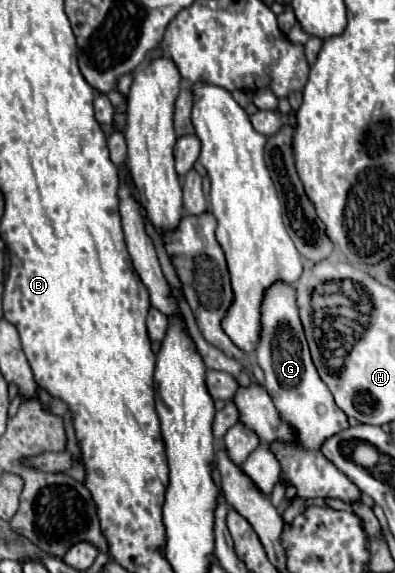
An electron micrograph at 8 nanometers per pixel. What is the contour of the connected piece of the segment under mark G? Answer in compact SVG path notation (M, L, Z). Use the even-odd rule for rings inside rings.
M275 283L263 301L261 307L261 339L255 349L257 363L265 373L265 389L271 395L279 419L293 429L293 437L289 441L271 441L269 449L277 457L281 465L281 483L285 487L295 487L297 495L291 499L289 505L283 507L281 517L287 525L293 525L293 519L307 511L307 501L317 497L331 497L341 499L345 503L361 501L361 489L351 483L351 479L341 473L323 453L323 443L349 429L347 415L335 405L331 391L319 379L315 365L309 355L307 339L303 335L303 327L295 307L295 291L285 283Z

